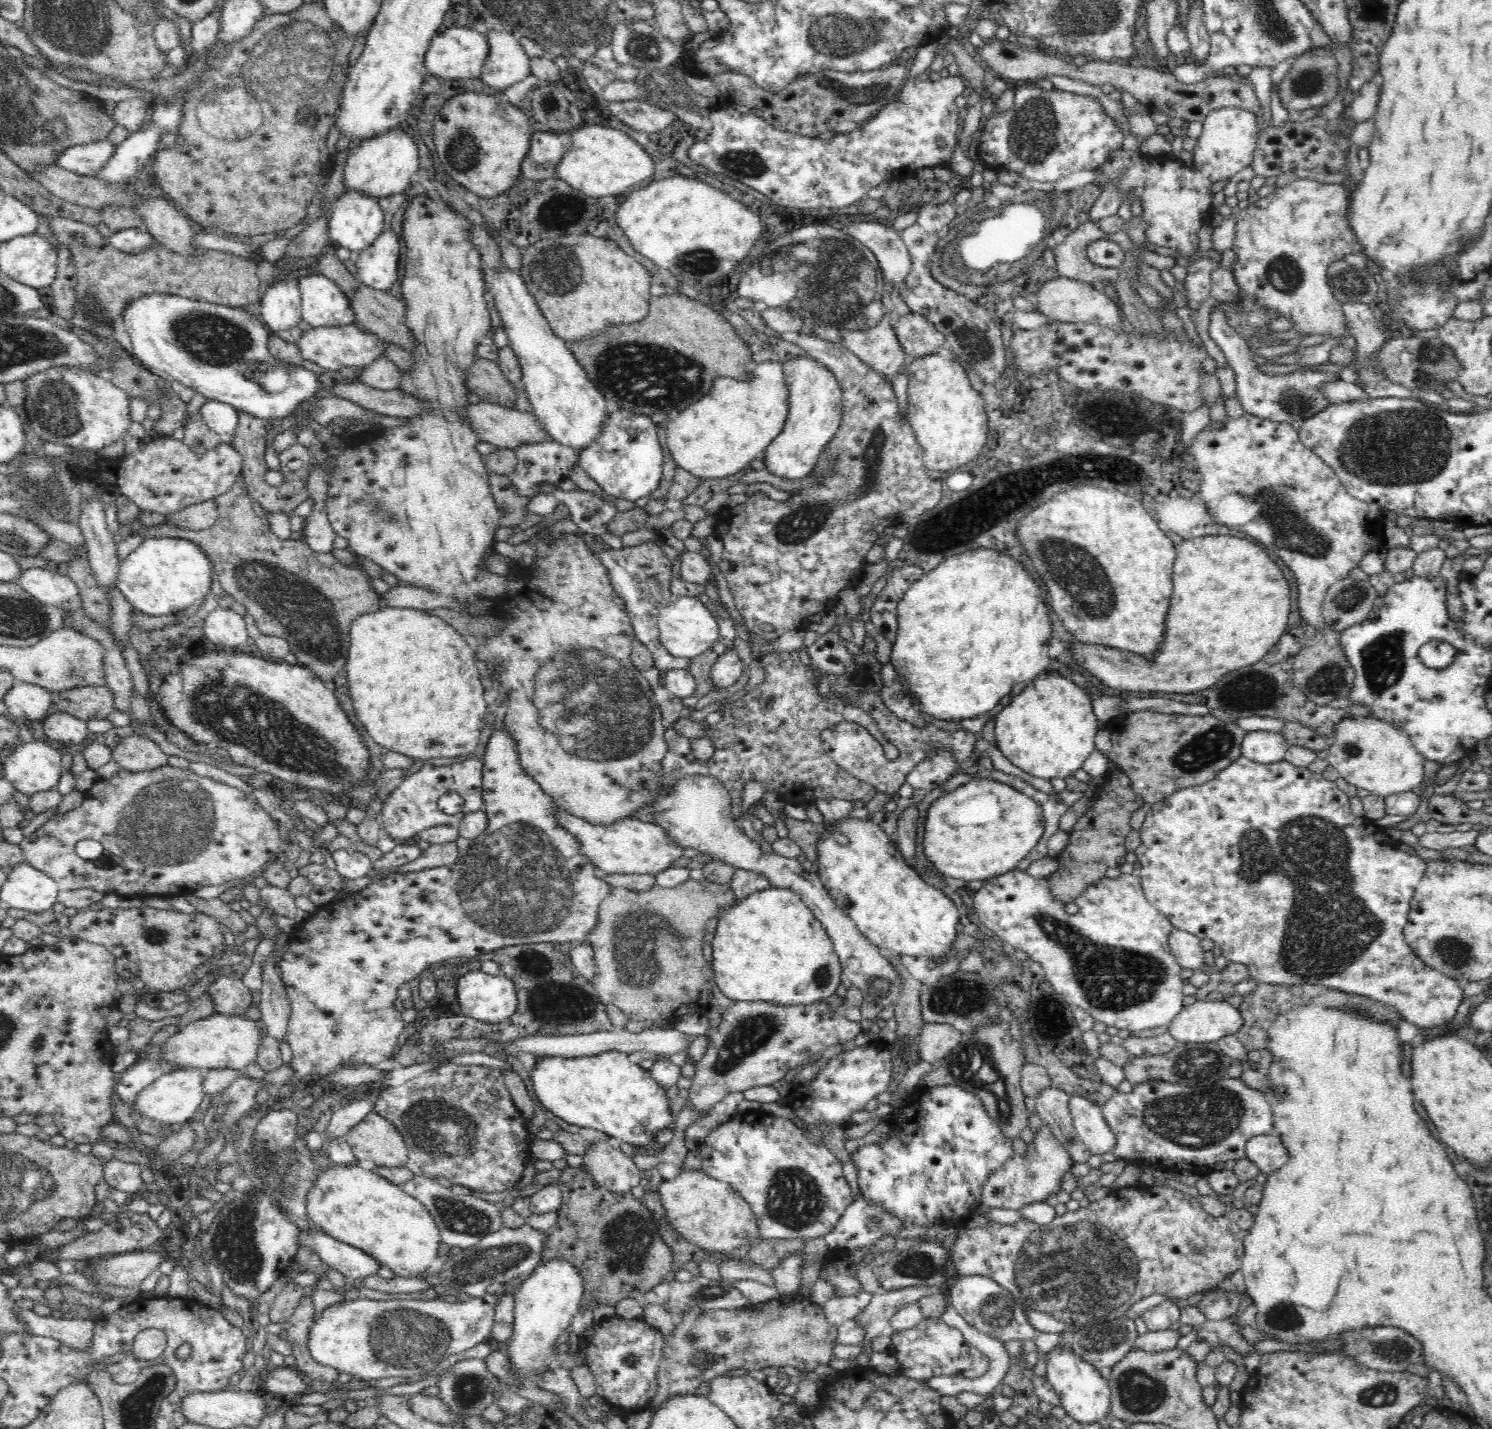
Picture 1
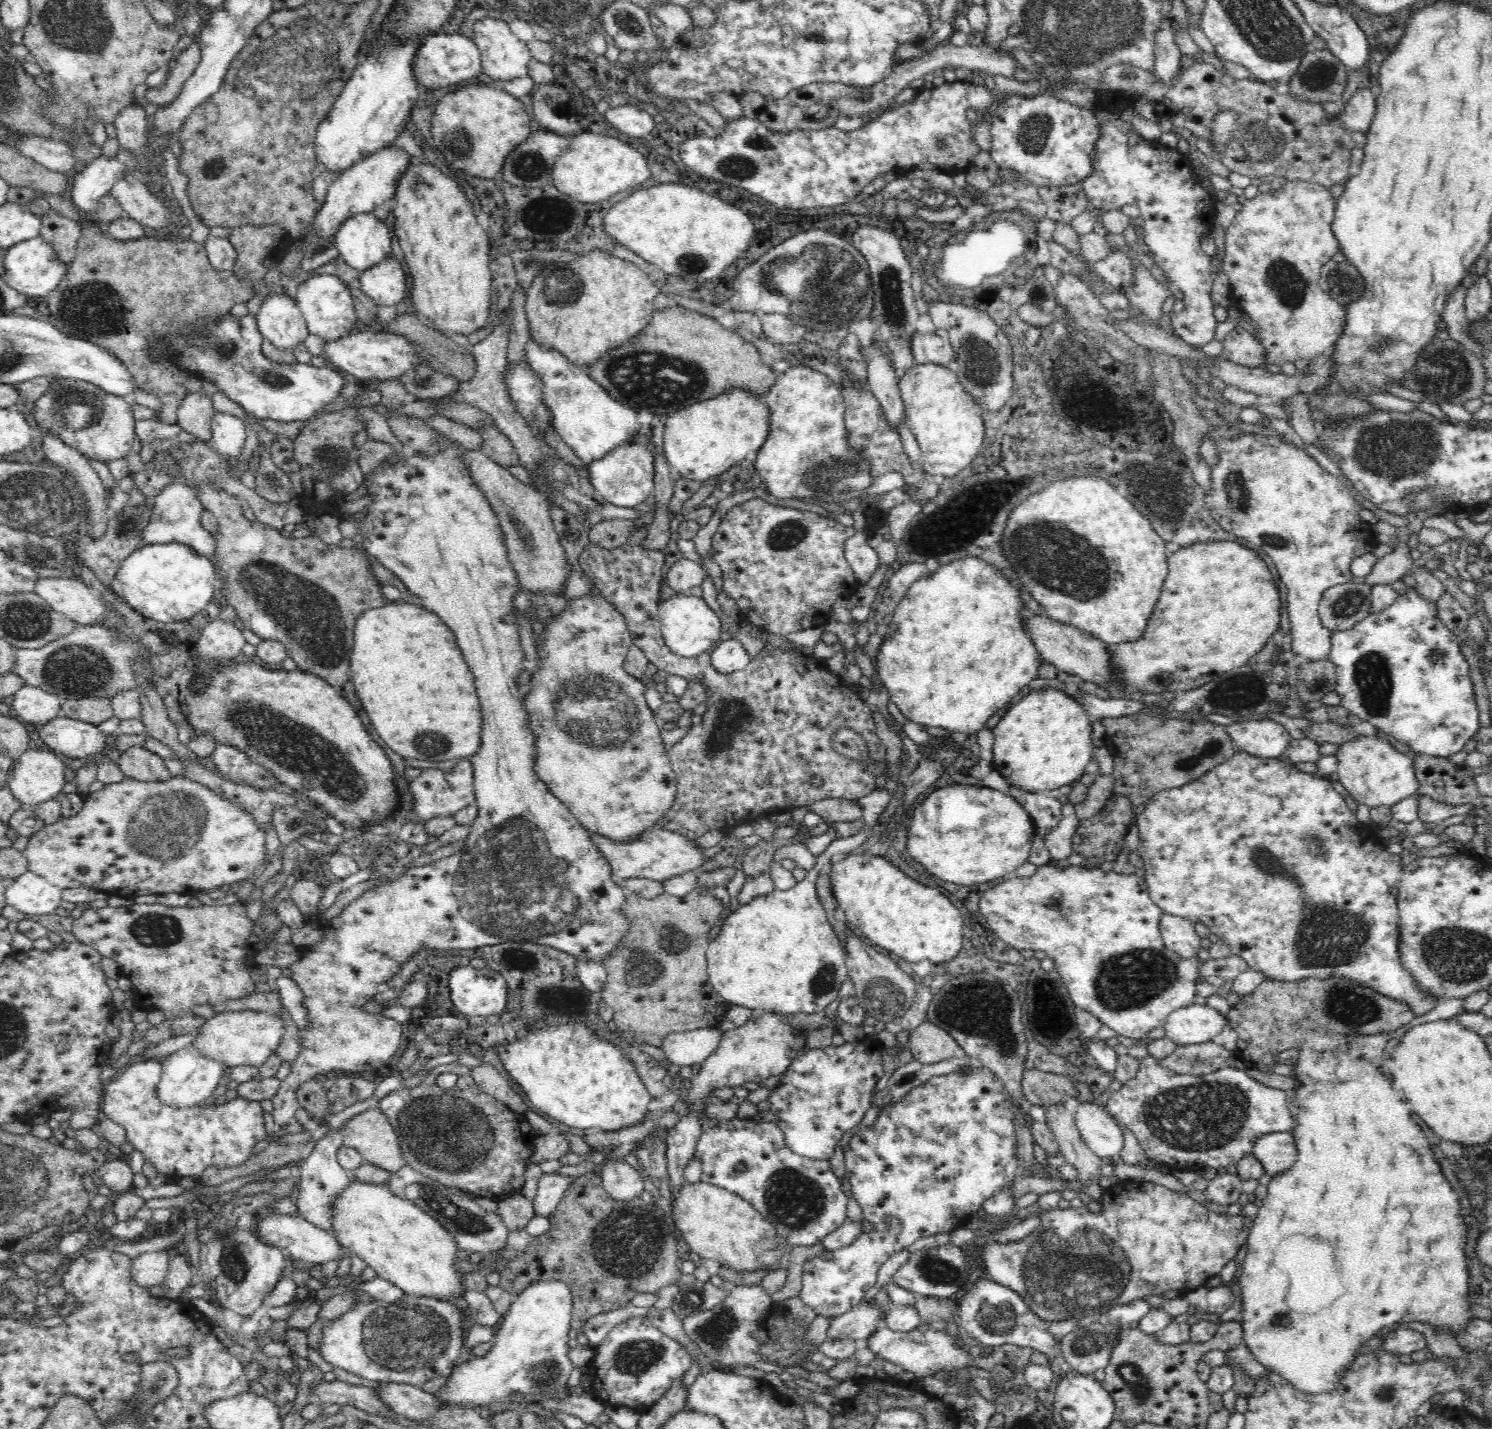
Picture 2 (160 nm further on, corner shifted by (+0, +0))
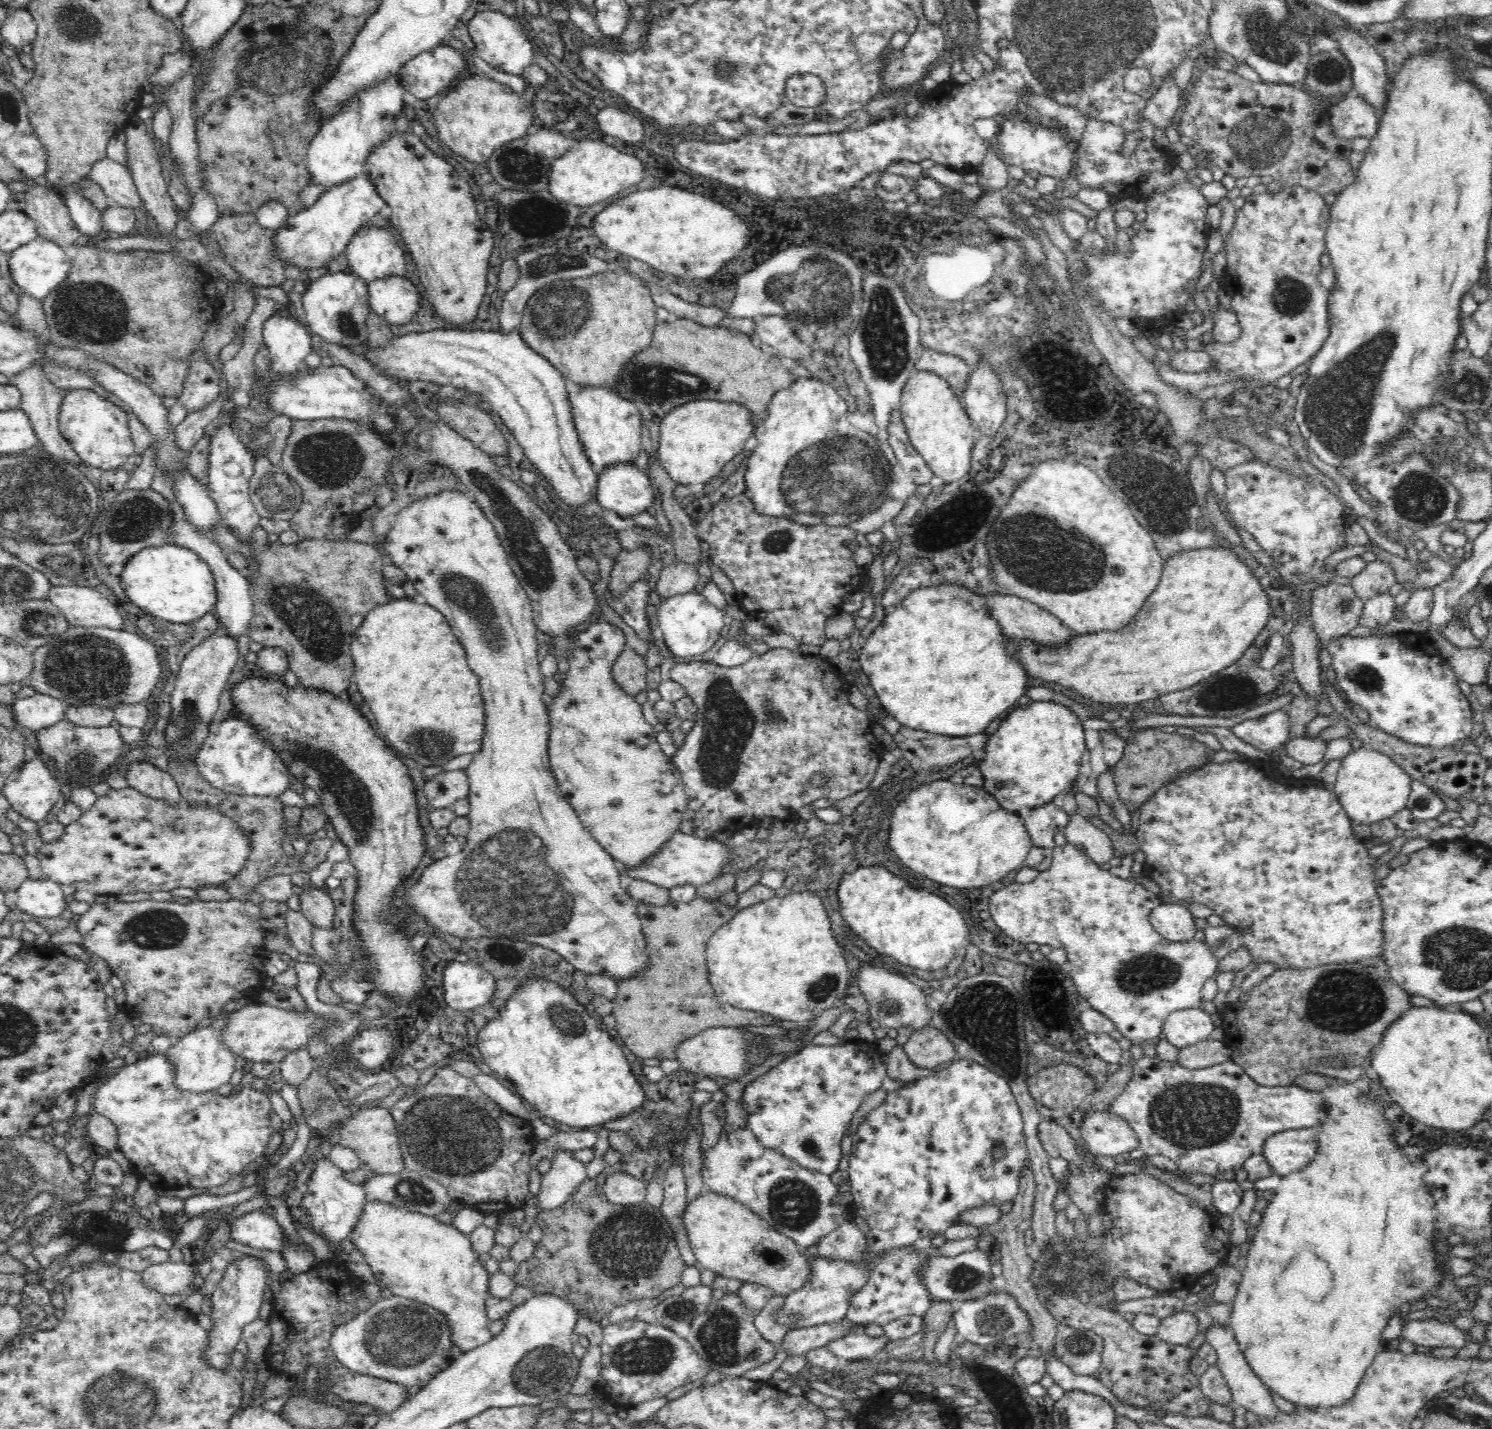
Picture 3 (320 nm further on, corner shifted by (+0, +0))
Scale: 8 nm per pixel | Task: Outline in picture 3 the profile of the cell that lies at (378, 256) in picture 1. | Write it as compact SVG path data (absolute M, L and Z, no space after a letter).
M388 276L366 283L369 305L388 325L405 326L420 310L418 288L404 276Z

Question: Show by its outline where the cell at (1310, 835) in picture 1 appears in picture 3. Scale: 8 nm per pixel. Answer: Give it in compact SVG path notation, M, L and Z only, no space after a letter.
M1246 759L1230 760L1222 764L1208 763L1197 771L1160 787L1154 796L1141 806L1139 828L1135 837L1139 844L1138 848L1146 857L1146 866L1152 870L1150 878L1161 886L1159 896L1168 896L1169 903L1183 905L1180 902L1186 900L1209 906L1213 910L1212 914L1217 914L1239 934L1242 943L1250 950L1254 963L1260 965L1270 962L1276 964L1278 970L1284 968L1306 970L1306 968L1320 968L1326 964L1369 961L1365 966L1384 969L1385 962L1382 957L1384 911L1377 893L1379 880L1374 879L1376 869L1374 864L1377 858L1370 857L1363 842L1355 839L1353 825L1333 790L1327 790L1321 783L1315 783L1310 778L1284 777L1275 763Z

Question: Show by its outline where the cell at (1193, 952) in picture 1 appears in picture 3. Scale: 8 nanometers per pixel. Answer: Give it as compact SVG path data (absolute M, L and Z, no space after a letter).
M1162 903L1150 911L1149 921L1154 930L1170 942L1180 943L1194 938L1196 924L1194 916L1184 905L1178 903Z

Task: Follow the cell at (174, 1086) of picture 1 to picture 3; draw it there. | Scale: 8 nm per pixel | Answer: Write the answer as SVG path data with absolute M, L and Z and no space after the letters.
M212 1026L207 1028L198 1028L191 1031L182 1039L173 1040L172 1045L166 1051L176 1076L174 1083L177 1088L183 1092L192 1092L193 1094L202 1094L217 1090L223 1084L228 1084L232 1073L235 1071L234 1063L237 1056L224 1045L223 1032L215 1030Z

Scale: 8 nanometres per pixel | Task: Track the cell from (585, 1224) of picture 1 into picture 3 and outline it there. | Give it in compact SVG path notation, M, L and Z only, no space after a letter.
M586 1178L562 1206L537 1214L535 1224L542 1229L542 1239L536 1244L534 1256L518 1264L514 1278L516 1286L532 1288L535 1293L544 1292L562 1297L572 1304L578 1316L592 1321L606 1320L616 1306L656 1298L680 1284L683 1270L687 1267L673 1232L661 1210L646 1202L632 1206L612 1204L603 1193L603 1186L594 1179Z

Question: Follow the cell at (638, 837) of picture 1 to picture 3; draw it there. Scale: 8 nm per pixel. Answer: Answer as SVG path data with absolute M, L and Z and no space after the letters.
M678 831L662 846L662 850L656 856L648 858L638 868L624 870L624 872L630 878L647 880L668 890L676 886L684 886L684 884L693 884L698 887L722 875L722 866L726 866L730 858L732 858L731 848L725 843L711 837L698 838Z

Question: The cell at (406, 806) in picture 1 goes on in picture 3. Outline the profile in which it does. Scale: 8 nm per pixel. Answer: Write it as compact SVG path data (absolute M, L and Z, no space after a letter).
M466 770L444 771L428 779L424 786L429 811L450 807L453 802L469 796Z

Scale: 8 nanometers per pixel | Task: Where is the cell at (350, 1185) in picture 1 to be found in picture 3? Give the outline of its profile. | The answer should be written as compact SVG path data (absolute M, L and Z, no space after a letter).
M366 1200L362 1216L354 1227L349 1239L364 1255L365 1262L370 1265L377 1282L384 1284L396 1296L438 1309L448 1319L451 1330L450 1340L453 1346L460 1348L463 1352L468 1352L495 1337L490 1333L491 1322L484 1311L486 1300L491 1297L488 1293L490 1274L486 1271L484 1263L480 1261L479 1254L472 1248L469 1238L452 1224L442 1223L434 1216L426 1216L405 1208L396 1208L380 1200L374 1200L374 1202Z

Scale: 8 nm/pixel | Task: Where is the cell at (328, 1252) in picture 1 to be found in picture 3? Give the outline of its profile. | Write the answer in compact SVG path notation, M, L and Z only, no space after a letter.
M261 1210L248 1212L229 1223L230 1239L252 1248L280 1251L288 1244L279 1222Z

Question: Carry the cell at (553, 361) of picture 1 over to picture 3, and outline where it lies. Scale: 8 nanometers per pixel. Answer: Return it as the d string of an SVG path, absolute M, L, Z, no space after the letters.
M565 377L564 384L574 413L574 427L578 431L578 439L582 443L582 450L586 451L590 458L594 473L600 474L612 464L622 462L634 464L640 450L643 450L642 413L639 404L622 398L618 392L608 388L578 386Z

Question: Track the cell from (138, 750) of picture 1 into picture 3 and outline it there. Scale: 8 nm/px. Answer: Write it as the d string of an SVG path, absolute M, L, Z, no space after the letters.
M145 760L132 762L125 779L130 788L172 806L182 799L175 778Z

